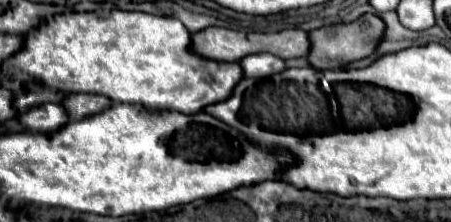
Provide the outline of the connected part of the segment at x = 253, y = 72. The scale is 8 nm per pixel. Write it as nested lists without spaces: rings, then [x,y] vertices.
[[[270,53],[248,55],[240,63],[244,67],[246,77],[270,77],[270,75],[282,73],[286,69],[286,61],[276,55],[270,55]]]

